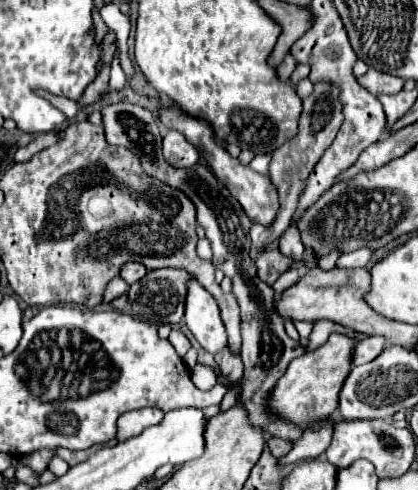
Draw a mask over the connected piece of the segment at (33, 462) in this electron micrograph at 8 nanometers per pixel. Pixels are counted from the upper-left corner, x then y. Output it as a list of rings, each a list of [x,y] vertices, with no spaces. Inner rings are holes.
[[[41,449],[41,451],[35,451],[35,453],[31,453],[31,455],[23,455],[23,457],[19,457],[17,461],[19,461],[21,465],[31,467],[35,473],[43,473],[43,471],[47,469],[47,463],[51,461],[53,455],[55,455],[55,451],[45,451],[45,449]]]

